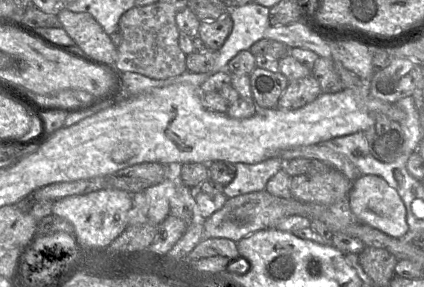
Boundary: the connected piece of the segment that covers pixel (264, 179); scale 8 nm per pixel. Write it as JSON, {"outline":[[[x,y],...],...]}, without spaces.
{"outline":[[[270,158],[256,164],[237,163],[236,176],[226,186],[223,194],[227,198],[265,190],[266,184],[285,164],[281,158]]]}

